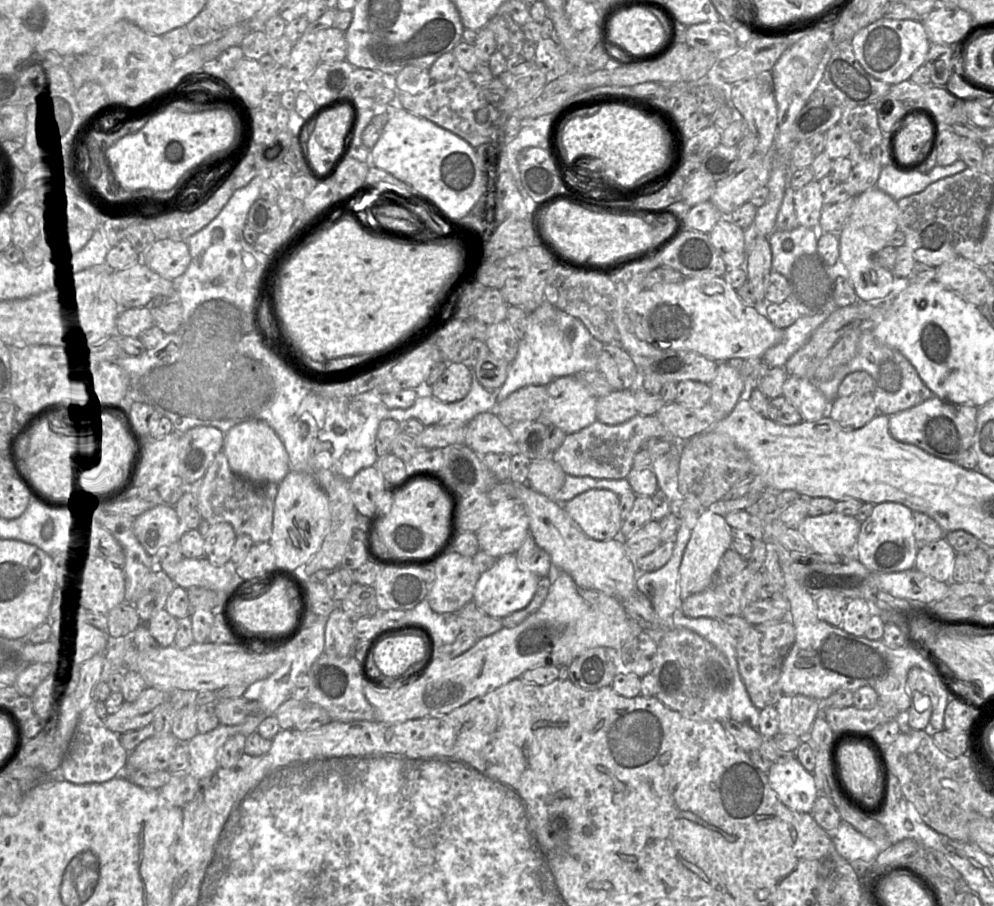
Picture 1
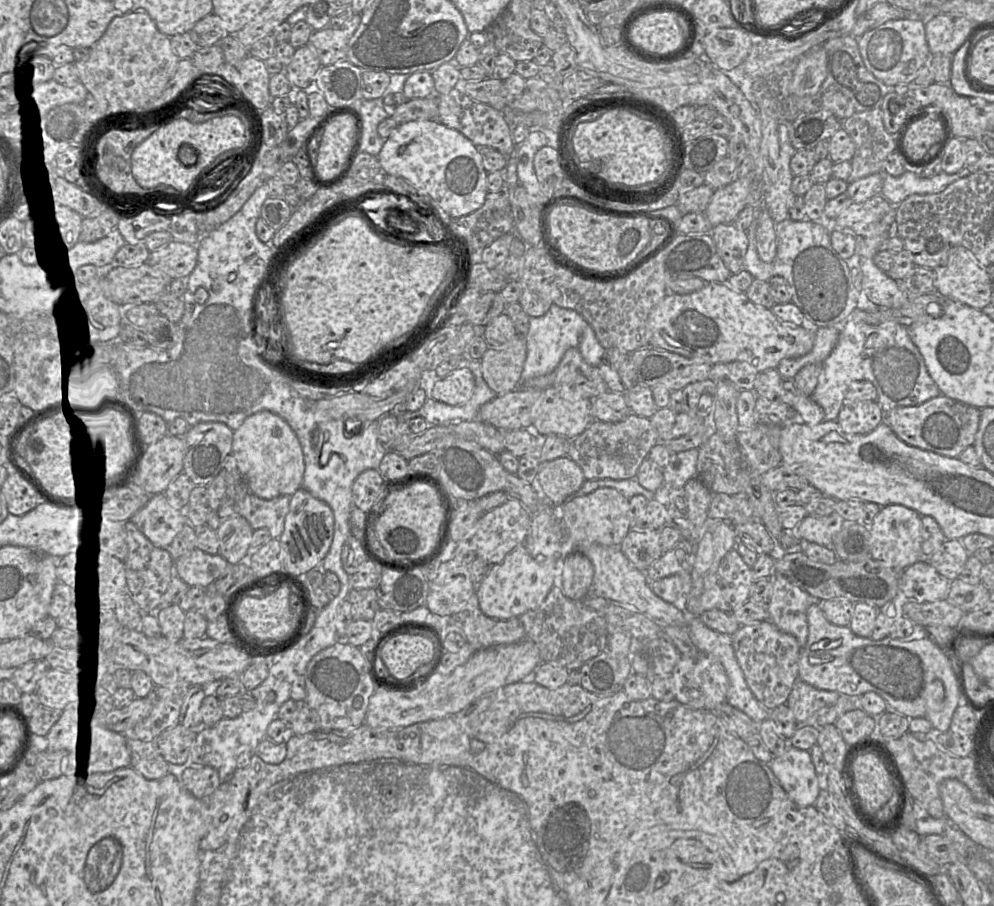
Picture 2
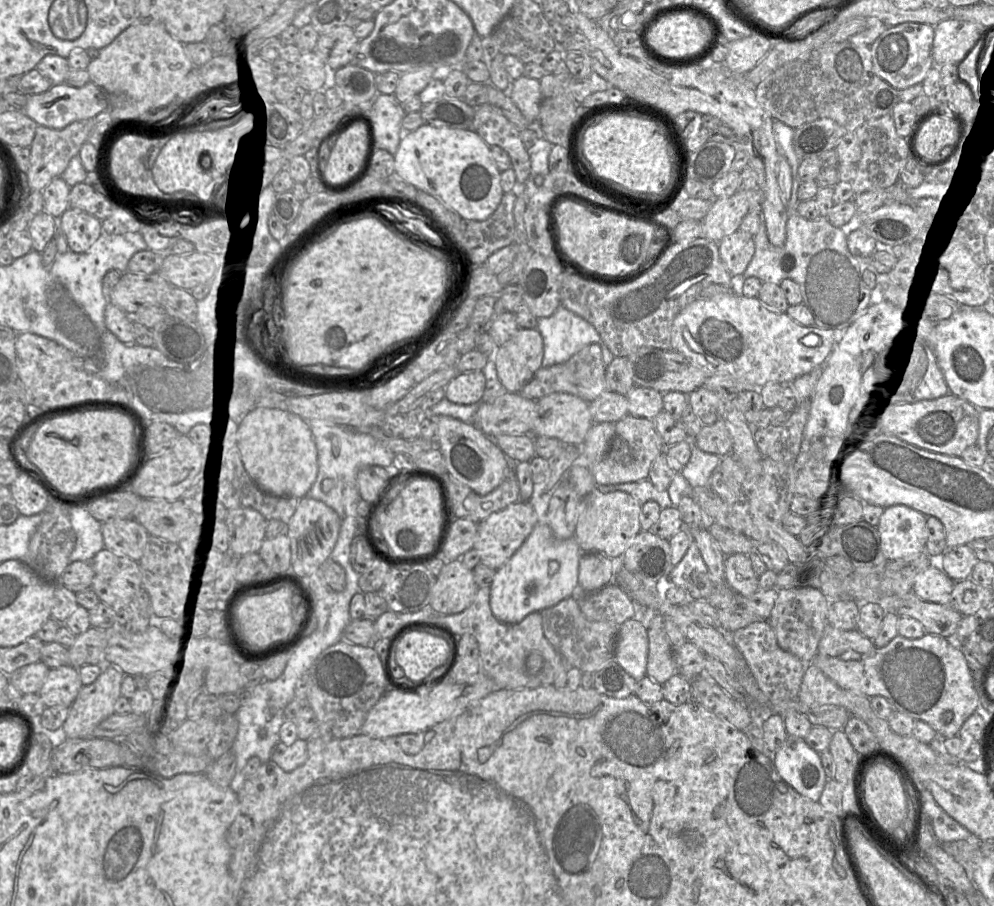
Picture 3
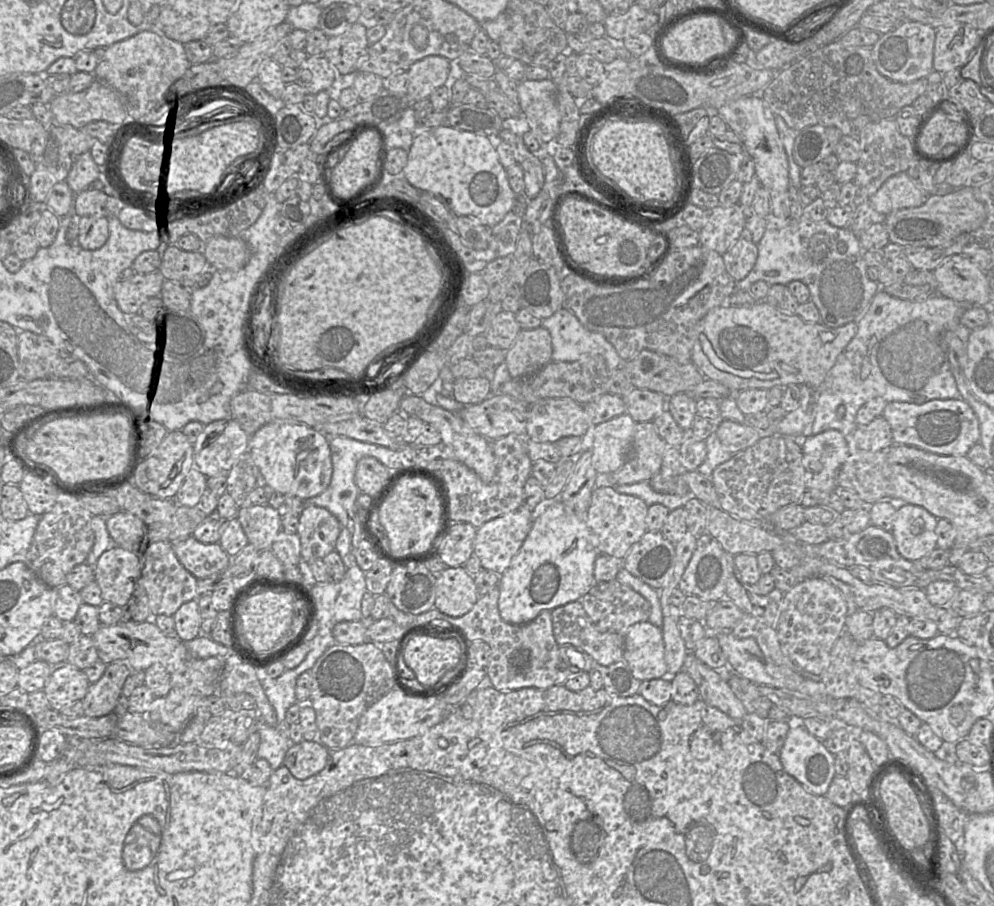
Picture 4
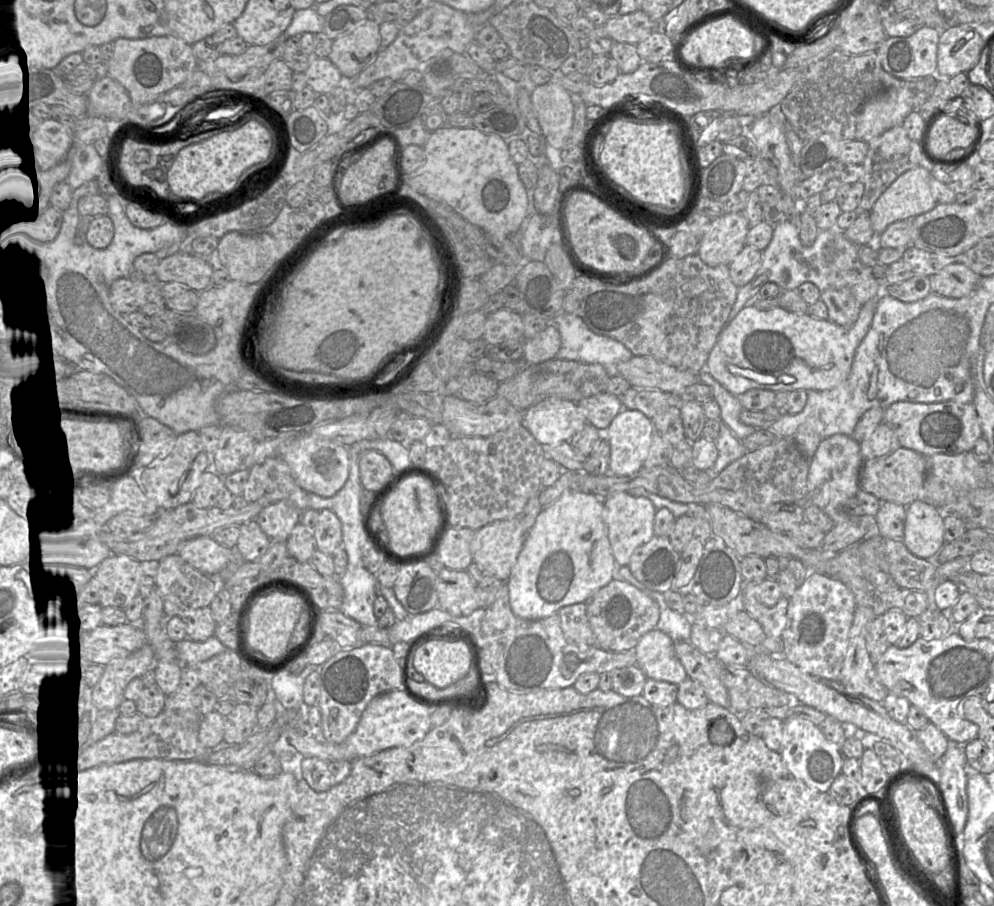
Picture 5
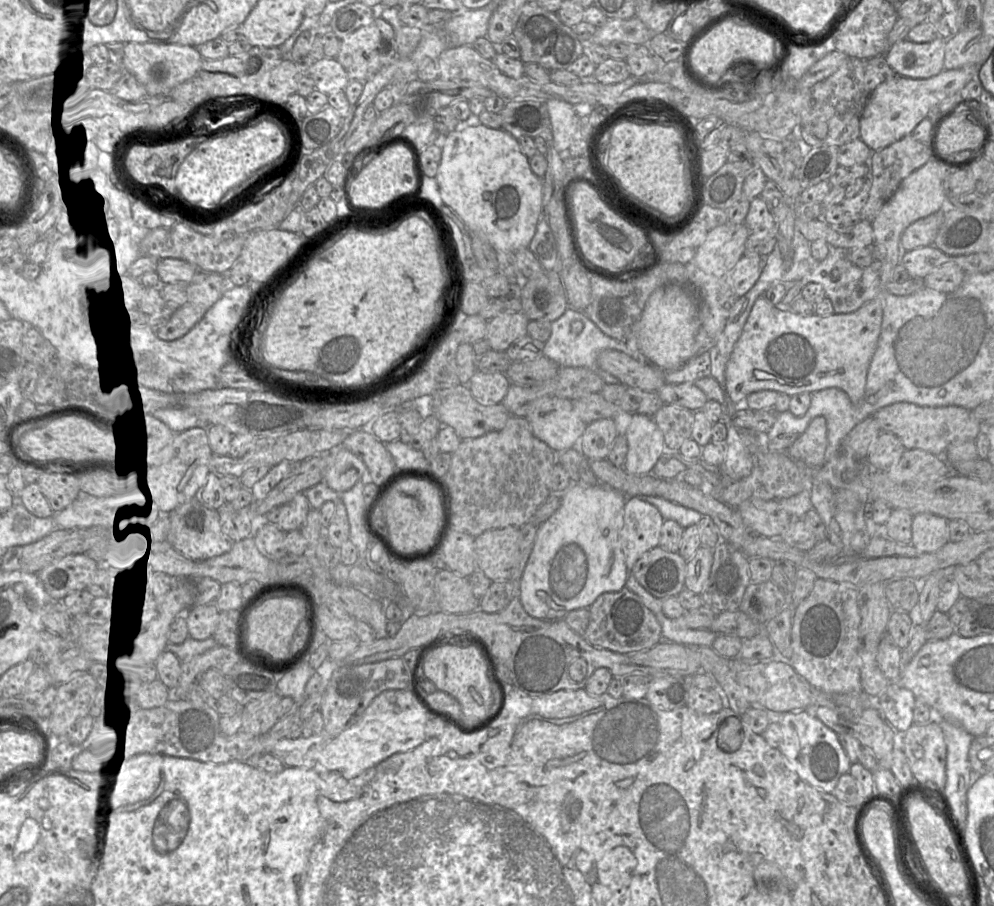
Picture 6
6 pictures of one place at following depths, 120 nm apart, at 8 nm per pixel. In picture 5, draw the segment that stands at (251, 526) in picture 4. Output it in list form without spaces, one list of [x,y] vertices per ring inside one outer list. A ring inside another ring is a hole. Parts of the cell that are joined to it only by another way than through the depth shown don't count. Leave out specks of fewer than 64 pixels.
[[[287,500],[265,507],[255,518],[271,541],[286,541],[299,522],[301,511]]]

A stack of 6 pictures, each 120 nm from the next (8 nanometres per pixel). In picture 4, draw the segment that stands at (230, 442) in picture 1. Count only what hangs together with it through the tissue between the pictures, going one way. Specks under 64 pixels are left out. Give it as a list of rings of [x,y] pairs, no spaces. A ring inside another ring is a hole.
[[[272,422],[250,436],[248,453],[265,483],[283,495],[306,500],[327,489],[332,478],[329,437],[321,430],[292,422]]]

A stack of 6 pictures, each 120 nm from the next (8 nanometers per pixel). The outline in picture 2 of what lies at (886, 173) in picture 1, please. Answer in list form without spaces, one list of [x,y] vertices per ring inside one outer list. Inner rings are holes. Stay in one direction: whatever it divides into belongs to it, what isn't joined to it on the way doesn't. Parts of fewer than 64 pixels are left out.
[[[967,167],[954,174],[941,173],[932,177],[922,177],[914,172],[906,171],[901,176],[883,176],[881,195],[891,204],[897,206],[913,194],[933,194],[942,192],[956,180],[968,176]]]

